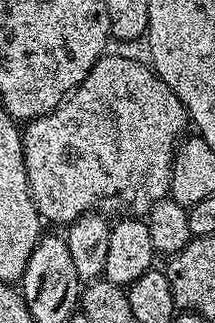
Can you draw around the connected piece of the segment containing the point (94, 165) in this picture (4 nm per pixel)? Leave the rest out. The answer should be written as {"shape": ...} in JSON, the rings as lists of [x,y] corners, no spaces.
{"shape":[[[104,53],[103,57],[97,60],[97,64],[93,64],[93,68],[85,76],[83,83],[76,90],[71,91],[56,110],[40,118],[34,118],[32,122],[22,127],[25,172],[29,176],[29,188],[35,206],[39,210],[40,219],[47,221],[48,218],[51,222],[70,224],[81,215],[92,212],[102,212],[107,216],[115,214],[114,216],[119,218],[143,218],[158,202],[164,201],[171,193],[171,169],[175,163],[175,150],[189,130],[187,109],[183,107],[181,100],[177,100],[173,88],[169,88],[169,84],[165,84],[165,80],[161,80],[146,61],[138,62],[135,58],[126,58],[123,54],[111,53]]]}

